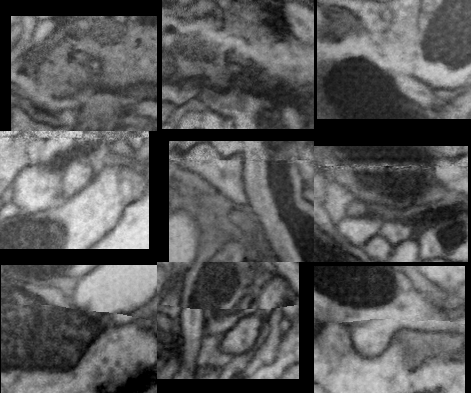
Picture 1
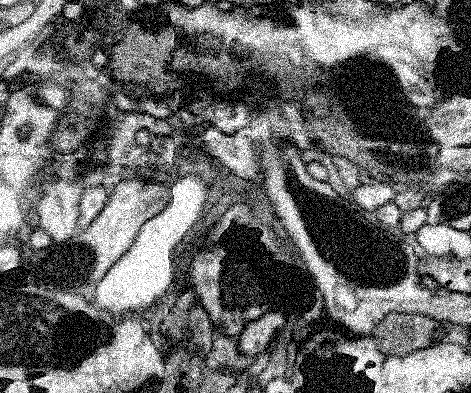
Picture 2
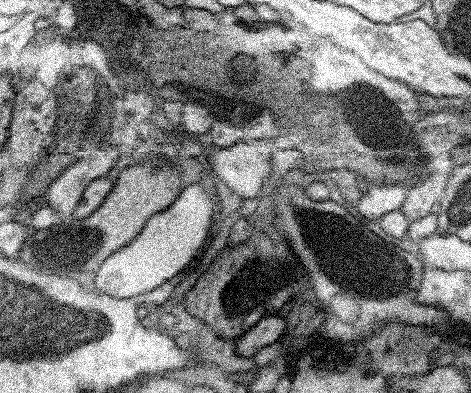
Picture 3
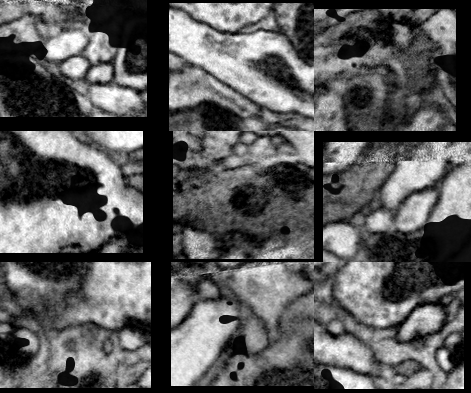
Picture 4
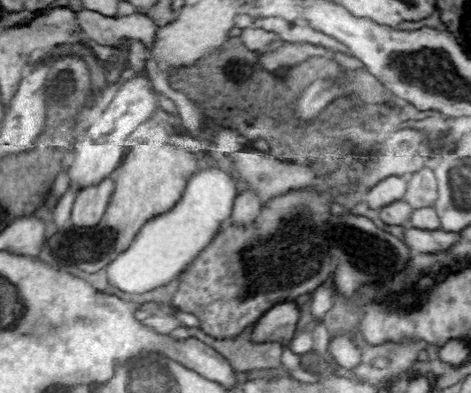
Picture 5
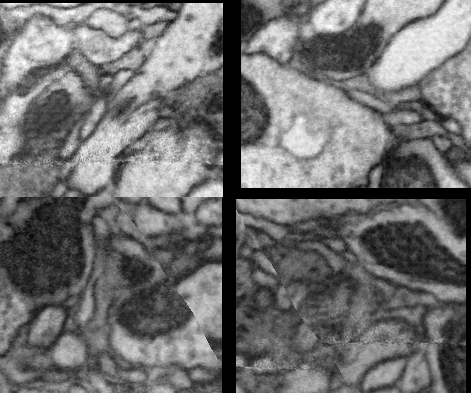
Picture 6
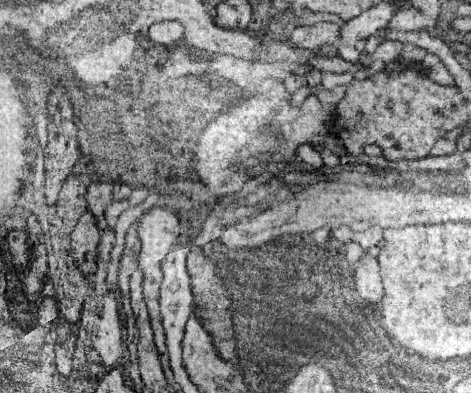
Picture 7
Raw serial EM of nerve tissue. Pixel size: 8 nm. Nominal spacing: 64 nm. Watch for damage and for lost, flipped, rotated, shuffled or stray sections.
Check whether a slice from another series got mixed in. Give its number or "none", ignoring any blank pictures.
7

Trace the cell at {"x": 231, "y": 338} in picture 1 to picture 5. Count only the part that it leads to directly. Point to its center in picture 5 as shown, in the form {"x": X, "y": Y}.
{"x": 278, "y": 324}

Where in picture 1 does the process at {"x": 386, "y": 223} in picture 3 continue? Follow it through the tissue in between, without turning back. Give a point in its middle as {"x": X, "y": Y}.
{"x": 379, "y": 249}

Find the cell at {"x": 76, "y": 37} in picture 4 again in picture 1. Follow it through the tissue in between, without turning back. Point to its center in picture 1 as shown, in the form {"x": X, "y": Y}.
{"x": 359, "y": 231}

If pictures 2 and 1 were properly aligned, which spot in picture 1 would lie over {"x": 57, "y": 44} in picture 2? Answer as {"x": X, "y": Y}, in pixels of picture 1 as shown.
{"x": 47, "y": 58}

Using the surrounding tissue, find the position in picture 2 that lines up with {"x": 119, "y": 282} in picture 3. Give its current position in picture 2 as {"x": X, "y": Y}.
{"x": 121, "y": 290}

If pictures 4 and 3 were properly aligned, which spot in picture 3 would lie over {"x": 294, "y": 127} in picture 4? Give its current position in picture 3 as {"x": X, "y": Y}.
{"x": 442, "y": 118}

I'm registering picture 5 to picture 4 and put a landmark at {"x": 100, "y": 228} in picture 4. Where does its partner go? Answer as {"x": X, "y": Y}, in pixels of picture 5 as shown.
{"x": 111, "y": 361}

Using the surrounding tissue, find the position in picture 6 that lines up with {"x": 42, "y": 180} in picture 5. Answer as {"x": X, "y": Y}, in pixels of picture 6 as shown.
{"x": 35, "y": 193}

